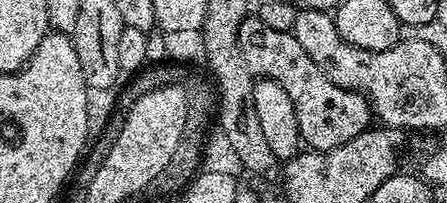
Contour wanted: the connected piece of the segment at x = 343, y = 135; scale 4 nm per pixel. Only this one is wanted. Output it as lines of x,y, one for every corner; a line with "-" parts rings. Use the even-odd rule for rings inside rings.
246,18
239,26
237,41
243,62
247,62
247,70
251,70
253,77
279,82
279,86
287,90
287,98
291,98
291,106
295,106
295,118
299,118
302,141
312,151
326,152
343,146
370,127
374,114
368,99
360,92
331,82
331,78
311,62
292,32
271,30
271,26
259,18

